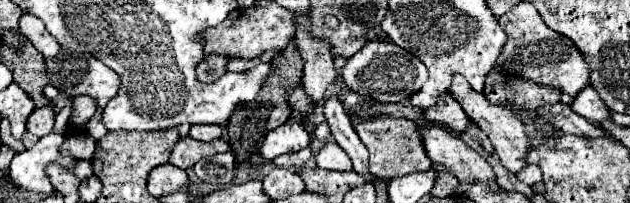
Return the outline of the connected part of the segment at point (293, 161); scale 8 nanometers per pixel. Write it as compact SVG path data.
M306 147L298 152L283 154L282 156L275 158L273 162L280 167L300 169L312 156L313 152L311 147Z

